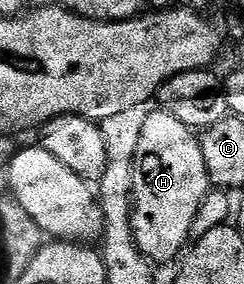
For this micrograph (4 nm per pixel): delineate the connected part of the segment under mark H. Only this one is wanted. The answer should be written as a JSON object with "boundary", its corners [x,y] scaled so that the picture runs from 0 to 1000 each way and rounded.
{"boundary":[[[660,387],[602,391],[549,574],[541,746],[549,845],[602,915],[635,933],[680,930],[750,898],[787,845],[807,743],[865,673],[816,468],[738,430],[738,415],[705,415],[705,401]]]}

